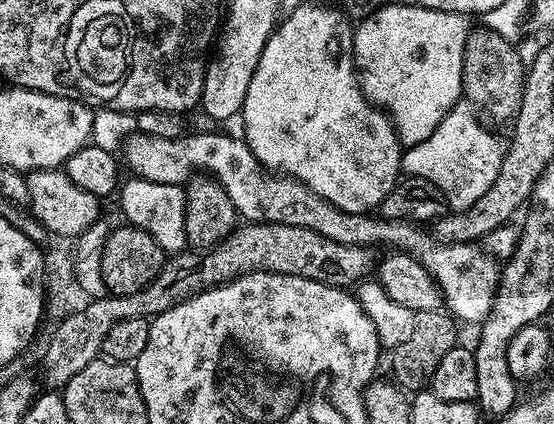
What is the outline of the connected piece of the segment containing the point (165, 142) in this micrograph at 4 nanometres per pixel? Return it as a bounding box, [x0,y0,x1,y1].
[124,132,500,324]

